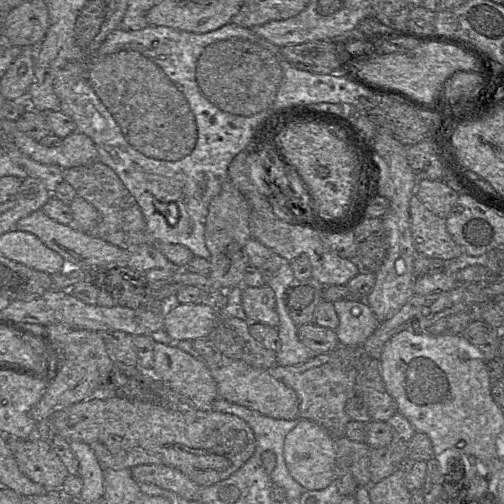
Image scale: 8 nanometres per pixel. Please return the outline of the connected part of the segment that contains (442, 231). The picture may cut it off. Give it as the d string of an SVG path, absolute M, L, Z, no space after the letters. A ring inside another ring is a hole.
M416 194L410 200L410 222L416 252L446 262L462 256L462 249L446 229L445 219L431 211Z

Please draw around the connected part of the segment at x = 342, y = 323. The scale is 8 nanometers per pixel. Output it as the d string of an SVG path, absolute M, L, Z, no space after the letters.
M339 300L333 305L339 318L335 333L340 346L361 346L380 323L365 300Z

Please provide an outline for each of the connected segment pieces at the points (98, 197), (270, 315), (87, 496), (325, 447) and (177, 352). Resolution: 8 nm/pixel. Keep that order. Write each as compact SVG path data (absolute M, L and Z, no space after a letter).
M96 161L89 165L63 169L63 172L64 181L76 190L77 196L92 204L101 214L99 224L88 233L92 237L104 240L123 250L135 245L152 244L177 267L186 267L195 257L184 245L159 243L153 239L137 201L109 166Z
M242 286L242 307L248 322L278 327L279 317L275 294L269 286Z
M69 441L74 456L79 461L82 490L79 498L84 502L101 499L104 495L104 470L90 446L81 441Z
M300 419L291 429L284 442L284 460L293 479L306 490L322 490L337 476L334 440L319 424Z
M154 344L152 375L176 392L188 397L193 407L210 408L218 398L216 383L202 358L196 358L176 345Z

